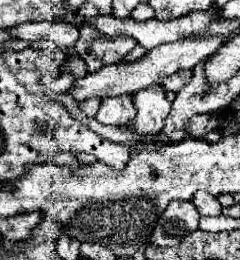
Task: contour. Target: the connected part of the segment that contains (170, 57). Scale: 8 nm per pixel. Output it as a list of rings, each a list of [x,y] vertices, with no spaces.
[[[208,35],[208,37],[196,37],[196,39],[182,39],[176,43],[164,43],[160,47],[154,47],[152,51],[146,51],[146,55],[134,63],[114,63],[108,65],[96,73],[88,73],[80,79],[74,81],[74,85],[68,89],[68,93],[76,99],[76,101],[84,101],[90,97],[118,97],[118,95],[126,95],[126,93],[134,93],[138,89],[150,87],[154,83],[160,83],[166,75],[172,75],[180,69],[194,69],[202,59],[206,59],[208,55],[216,53],[216,49],[220,47],[220,37],[216,35]]]

